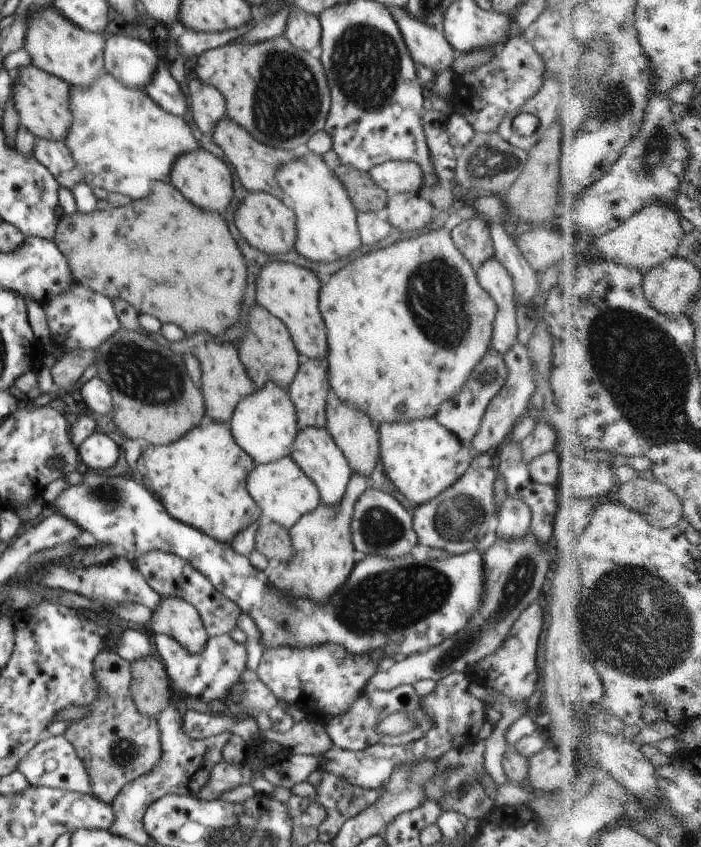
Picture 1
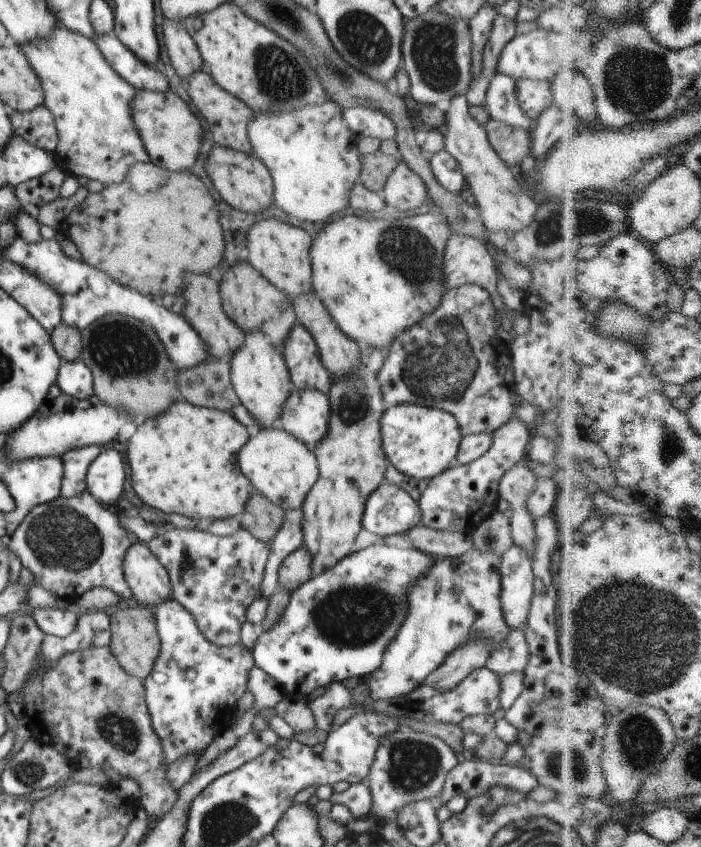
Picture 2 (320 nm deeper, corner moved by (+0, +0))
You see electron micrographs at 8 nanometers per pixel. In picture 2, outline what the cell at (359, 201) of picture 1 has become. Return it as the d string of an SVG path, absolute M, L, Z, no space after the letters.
M375 151L359 155L359 182L372 191L382 190L390 172L397 166L399 159L391 155Z

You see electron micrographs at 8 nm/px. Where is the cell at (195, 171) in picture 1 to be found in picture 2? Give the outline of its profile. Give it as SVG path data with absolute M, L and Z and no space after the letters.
M135 91L129 101L131 120L151 162L167 170L187 170L195 162L201 140L201 126L186 102L171 91Z

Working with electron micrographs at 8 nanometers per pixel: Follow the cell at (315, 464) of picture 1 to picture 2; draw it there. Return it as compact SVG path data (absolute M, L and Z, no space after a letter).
M291 388L277 422L279 428L311 448L326 433L329 413L326 395L315 389Z

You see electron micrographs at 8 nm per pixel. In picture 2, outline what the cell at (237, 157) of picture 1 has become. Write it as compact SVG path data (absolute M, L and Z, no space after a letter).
M206 69L191 73L186 78L186 93L190 98L190 103L201 112L201 116L207 122L207 128L211 132L212 140L223 148L241 151L252 154L252 148L246 131L246 124L252 117L253 110L247 108L243 101L223 90L208 73Z

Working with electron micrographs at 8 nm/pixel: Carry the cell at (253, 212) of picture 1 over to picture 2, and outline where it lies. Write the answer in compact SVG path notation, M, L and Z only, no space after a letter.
M213 143L203 158L206 175L215 190L219 192L219 198L223 198L229 206L248 213L258 213L258 210L273 204L271 177L265 165L253 153L244 153L229 147L223 148L218 143Z

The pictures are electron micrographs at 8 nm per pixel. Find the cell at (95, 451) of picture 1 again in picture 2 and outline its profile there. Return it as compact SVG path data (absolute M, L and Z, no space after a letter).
M102 450L87 467L85 484L89 494L101 504L113 504L121 498L123 462L115 450Z

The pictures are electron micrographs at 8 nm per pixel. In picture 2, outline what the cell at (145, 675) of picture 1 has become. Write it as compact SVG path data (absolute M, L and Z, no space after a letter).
M129 601L115 605L107 614L110 622L110 651L126 673L142 681L149 674L160 651L153 609Z

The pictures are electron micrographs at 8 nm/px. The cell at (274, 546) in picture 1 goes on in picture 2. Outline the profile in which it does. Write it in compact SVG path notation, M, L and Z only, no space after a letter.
M253 492L240 512L240 526L260 541L274 536L281 526L284 511L259 492Z

